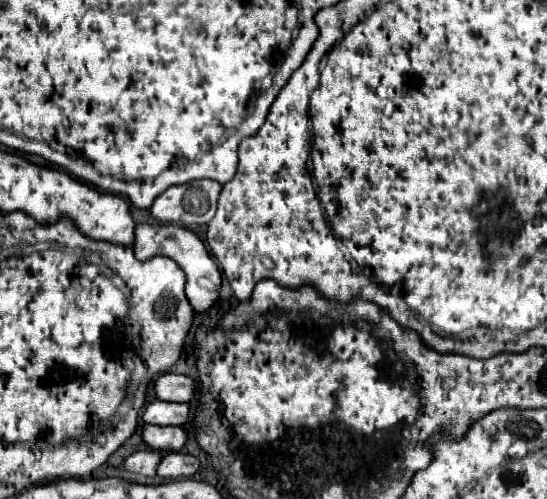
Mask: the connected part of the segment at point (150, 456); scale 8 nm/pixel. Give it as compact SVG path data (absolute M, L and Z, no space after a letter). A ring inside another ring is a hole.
M153 449L137 451L125 459L125 469L131 473L145 475L145 477L155 477L161 459L163 459L163 455L159 451L153 451Z

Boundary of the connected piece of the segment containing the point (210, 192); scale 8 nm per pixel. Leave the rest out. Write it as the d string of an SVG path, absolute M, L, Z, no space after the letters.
M213 179L173 185L155 199L151 215L161 223L203 225L213 219L219 193L221 185Z

